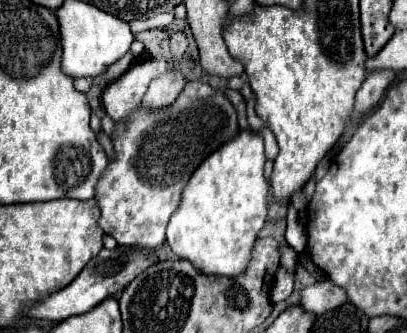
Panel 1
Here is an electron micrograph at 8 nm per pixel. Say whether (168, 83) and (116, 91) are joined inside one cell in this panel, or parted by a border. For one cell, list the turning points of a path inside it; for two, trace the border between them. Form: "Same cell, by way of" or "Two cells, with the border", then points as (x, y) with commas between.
Two cells, with the border (141, 106), (143, 96), (147, 92), (149, 84), (155, 78), (160, 78), (160, 75), (166, 74), (168, 69), (172, 67)

